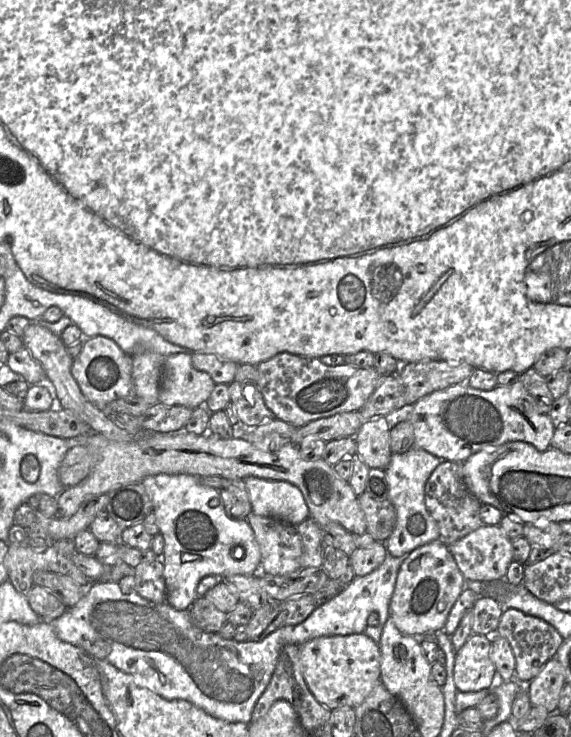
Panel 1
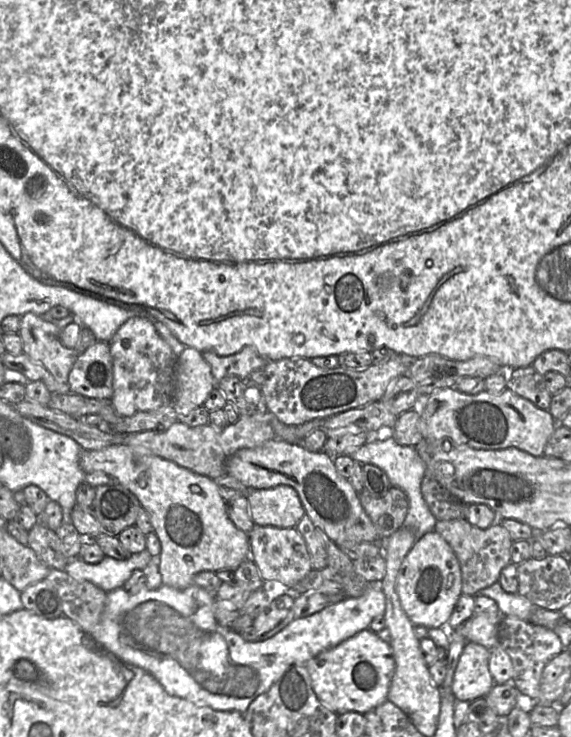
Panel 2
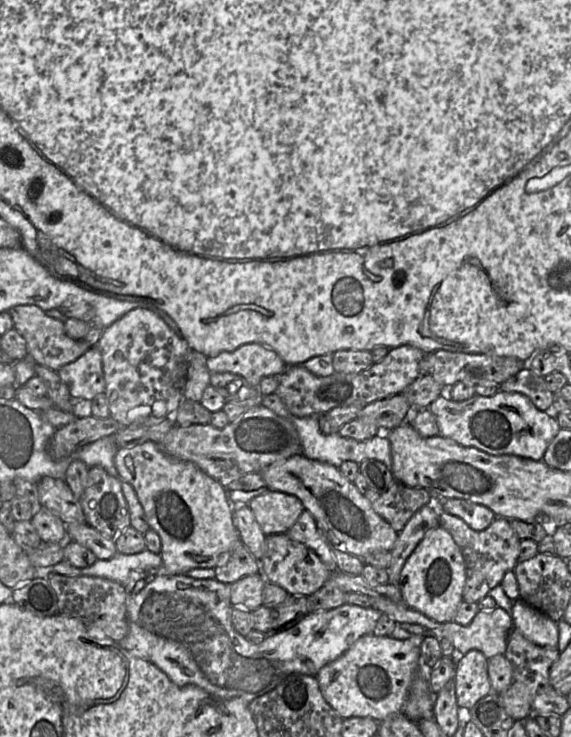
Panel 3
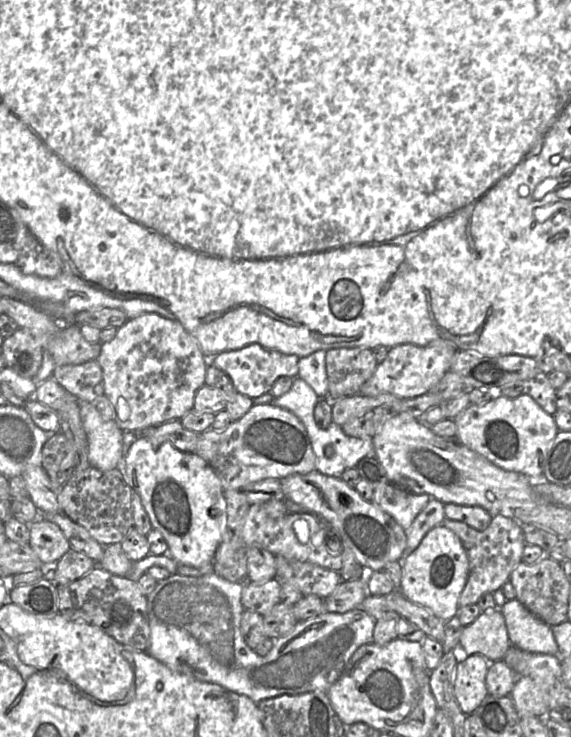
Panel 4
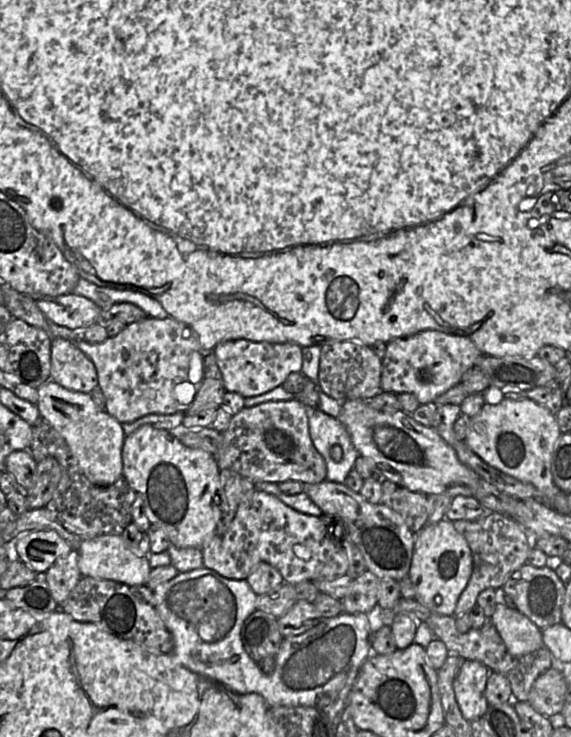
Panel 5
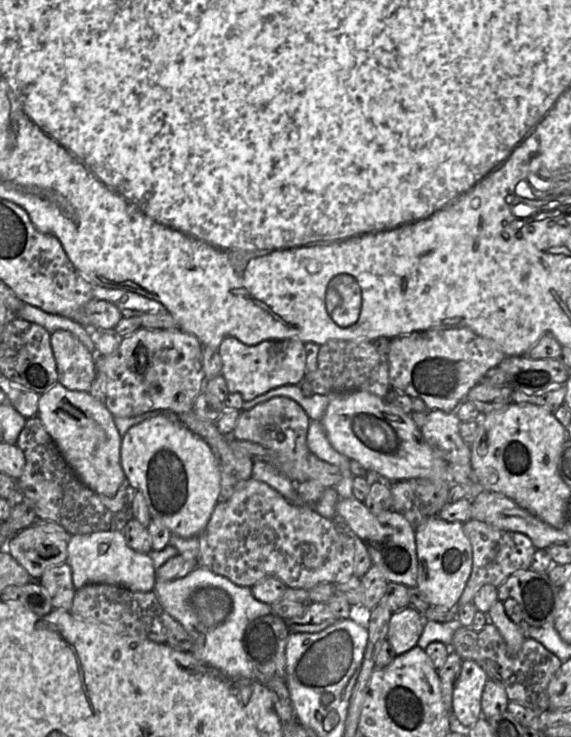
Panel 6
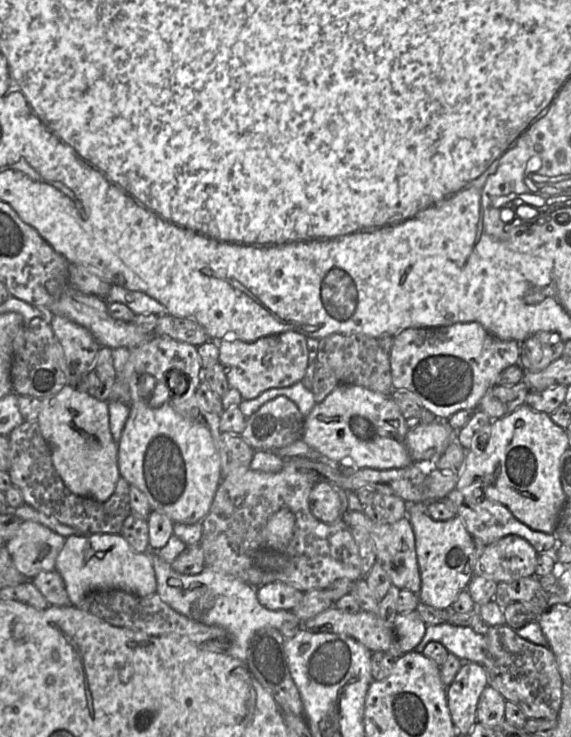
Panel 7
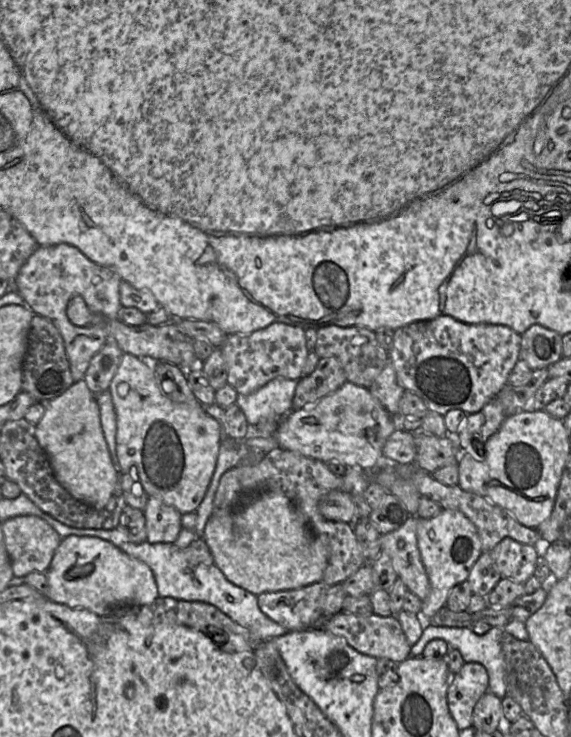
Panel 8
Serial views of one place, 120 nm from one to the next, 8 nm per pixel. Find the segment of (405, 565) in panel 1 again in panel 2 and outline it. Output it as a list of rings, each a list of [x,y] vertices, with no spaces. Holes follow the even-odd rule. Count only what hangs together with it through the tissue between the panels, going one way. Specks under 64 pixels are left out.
[[[436,531],[426,533],[410,549],[398,571],[396,591],[401,607],[414,625],[428,629],[447,625],[462,594],[462,576],[455,553]]]

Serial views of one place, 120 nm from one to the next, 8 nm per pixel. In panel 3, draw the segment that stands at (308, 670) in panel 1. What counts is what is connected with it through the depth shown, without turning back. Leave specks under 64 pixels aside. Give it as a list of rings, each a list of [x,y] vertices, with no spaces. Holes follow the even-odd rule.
[[[370,633],[358,638],[340,657],[323,666],[315,677],[323,698],[342,719],[370,717],[381,721],[390,714],[403,712],[408,689],[420,665],[418,641]]]

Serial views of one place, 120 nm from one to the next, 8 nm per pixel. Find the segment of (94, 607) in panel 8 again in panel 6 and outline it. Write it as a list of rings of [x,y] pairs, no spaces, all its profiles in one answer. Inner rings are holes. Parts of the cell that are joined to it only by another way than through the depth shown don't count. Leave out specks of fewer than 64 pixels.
[[[98,531],[69,536],[66,563],[71,567],[75,589],[89,584],[105,583],[130,591],[150,592],[156,582],[157,569],[150,555],[133,550],[126,543],[122,531]]]

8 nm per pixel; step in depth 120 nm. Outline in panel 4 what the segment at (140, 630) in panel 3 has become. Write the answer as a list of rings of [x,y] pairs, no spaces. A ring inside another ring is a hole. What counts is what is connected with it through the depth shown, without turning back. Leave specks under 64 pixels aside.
[[[176,572],[170,574],[168,578],[158,581],[154,590],[146,596],[148,619],[150,626],[148,654],[165,664],[175,672],[188,675],[200,681],[219,684],[230,691],[245,695],[251,700],[253,700],[255,703],[258,703],[261,700],[284,694],[297,695],[312,691],[322,691],[327,693],[331,685],[336,682],[342,675],[346,664],[352,654],[361,645],[373,642],[373,630],[376,624],[376,620],[366,611],[362,610],[361,608],[355,608],[345,613],[326,611],[318,616],[303,621],[298,621],[295,627],[290,632],[276,639],[272,639],[273,646],[271,650],[265,656],[260,656],[246,644],[241,634],[240,623],[241,616],[244,611],[244,606],[241,602],[243,586],[244,582],[229,581],[223,577],[220,577],[214,572],[202,576],[186,576]]]

